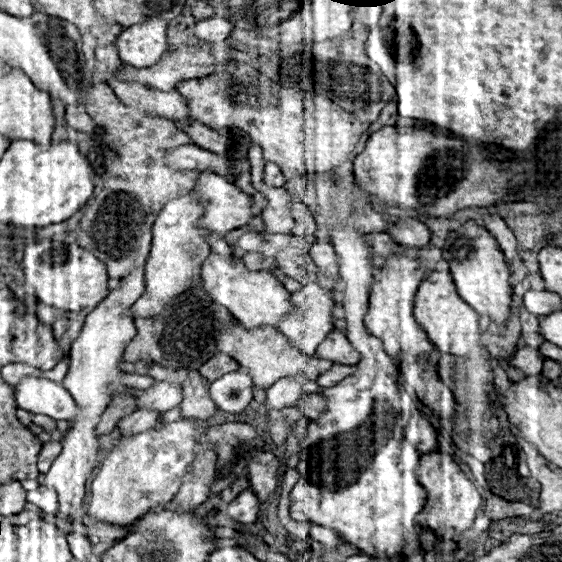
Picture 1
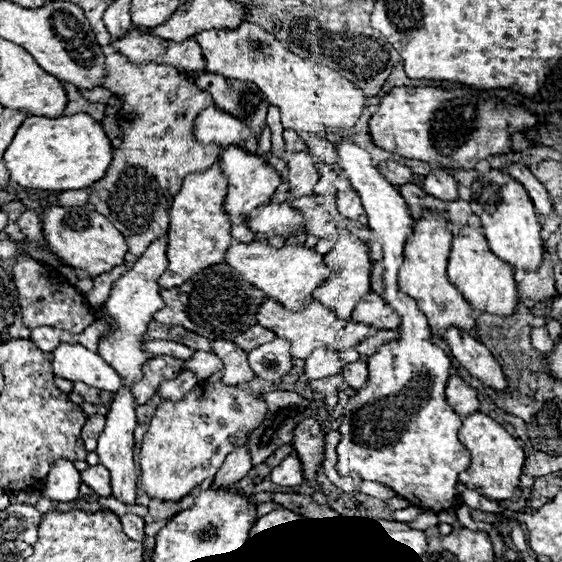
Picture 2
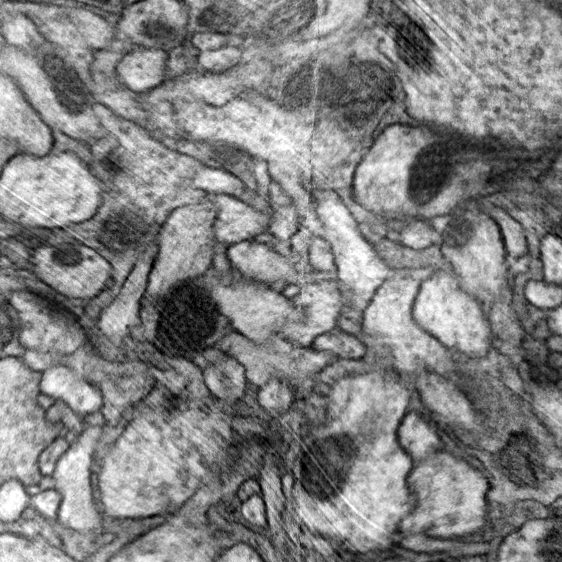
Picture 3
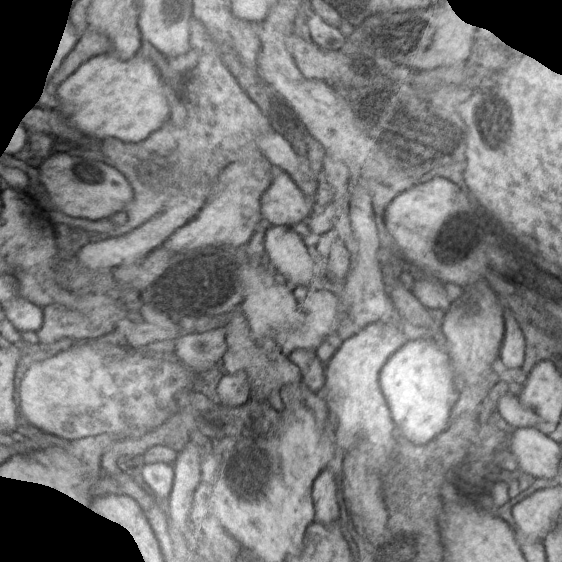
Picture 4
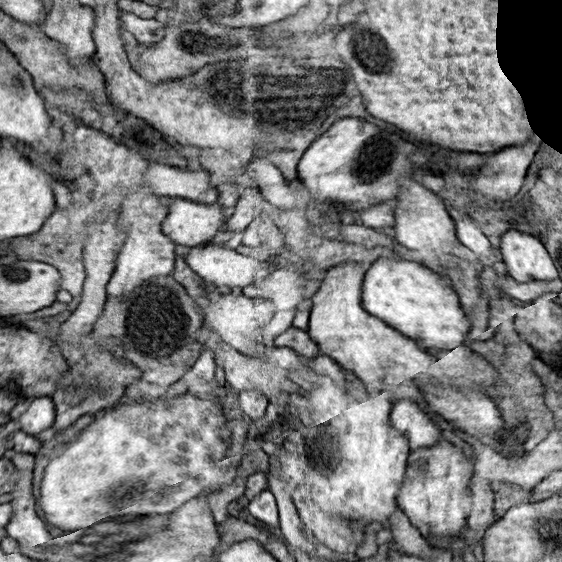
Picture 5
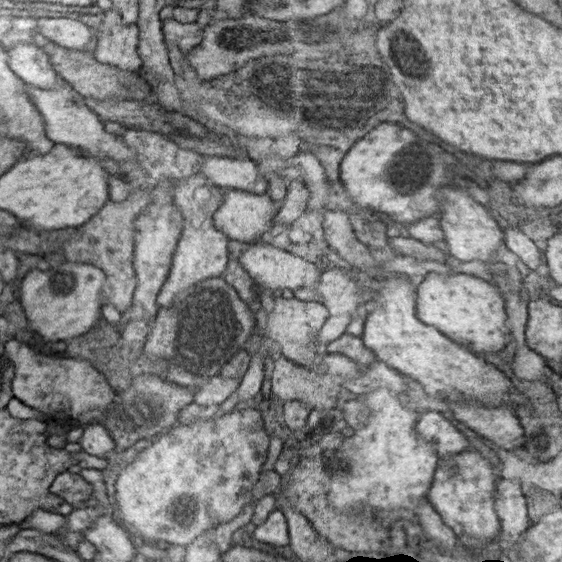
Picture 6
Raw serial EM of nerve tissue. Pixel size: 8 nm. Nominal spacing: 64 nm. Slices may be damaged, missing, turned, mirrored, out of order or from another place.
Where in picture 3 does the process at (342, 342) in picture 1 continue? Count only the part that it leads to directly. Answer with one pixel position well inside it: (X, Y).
(348, 347)

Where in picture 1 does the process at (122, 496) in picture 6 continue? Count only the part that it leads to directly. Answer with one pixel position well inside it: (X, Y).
(142, 471)

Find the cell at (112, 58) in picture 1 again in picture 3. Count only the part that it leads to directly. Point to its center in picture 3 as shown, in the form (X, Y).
(157, 25)

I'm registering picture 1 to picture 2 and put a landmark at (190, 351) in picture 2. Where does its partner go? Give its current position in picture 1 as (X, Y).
(155, 382)

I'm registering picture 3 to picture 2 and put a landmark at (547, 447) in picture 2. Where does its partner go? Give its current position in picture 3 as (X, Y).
(514, 477)

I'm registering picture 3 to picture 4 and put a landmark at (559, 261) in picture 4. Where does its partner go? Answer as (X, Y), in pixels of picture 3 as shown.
(524, 145)

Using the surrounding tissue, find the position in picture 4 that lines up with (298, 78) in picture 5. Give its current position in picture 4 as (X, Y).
(424, 124)

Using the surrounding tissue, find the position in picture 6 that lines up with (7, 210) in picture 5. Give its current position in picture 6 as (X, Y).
(58, 199)

